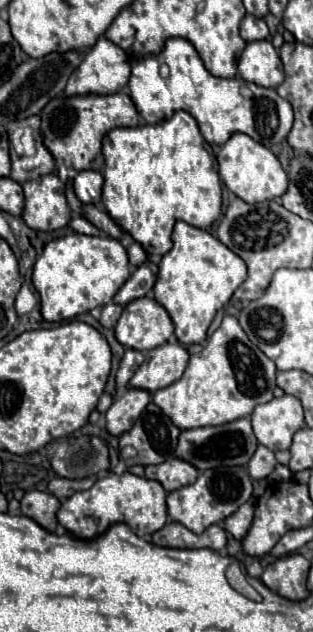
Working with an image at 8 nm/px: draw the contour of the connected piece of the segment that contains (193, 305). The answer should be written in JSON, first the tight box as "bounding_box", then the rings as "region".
{"bounding_box":[155,220,247,344],"region":[[[183,220],[175,224],[173,248],[163,256],[155,282],[155,300],[169,312],[175,324],[175,336],[181,344],[205,342],[207,328],[215,314],[229,302],[233,292],[247,278],[245,262],[207,230],[195,228]]]}

